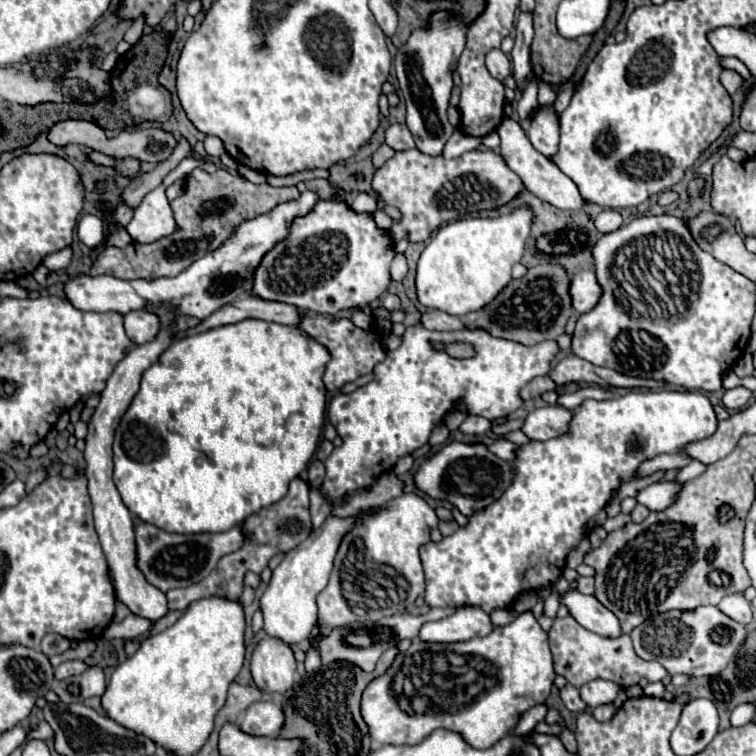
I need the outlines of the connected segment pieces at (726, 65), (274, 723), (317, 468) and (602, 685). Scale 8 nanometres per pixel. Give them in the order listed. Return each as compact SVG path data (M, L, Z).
M723 57L720 59L720 64L723 69L734 70L746 80L749 80L752 77L744 63L735 57Z
M257 701L253 703L239 721L239 727L249 735L273 737L285 725L283 709L273 701Z
M315 459L309 465L309 485L311 485L311 489L317 489L323 483L323 477L325 477L325 467L319 459Z
M591 681L581 687L581 699L591 709L605 703L613 703L617 693L619 693L619 685L613 685L613 681Z

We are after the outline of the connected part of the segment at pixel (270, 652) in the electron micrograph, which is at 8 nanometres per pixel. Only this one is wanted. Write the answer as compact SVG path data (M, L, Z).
M273 637L261 639L251 657L251 673L261 691L285 693L295 677L293 651Z

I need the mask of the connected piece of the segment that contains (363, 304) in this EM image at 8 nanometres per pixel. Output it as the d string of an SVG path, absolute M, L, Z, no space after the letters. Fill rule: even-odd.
M319 201L309 213L309 217L301 217L301 221L293 221L293 229L281 245L275 245L261 261L261 269L255 271L255 287L253 295L265 297L269 301L281 301L295 305L299 309L313 309L317 313L335 315L341 309L367 309L371 301L381 297L381 293L389 287L391 275L389 265L395 255L395 247L387 231L377 229L375 221L367 213L353 213L343 201Z

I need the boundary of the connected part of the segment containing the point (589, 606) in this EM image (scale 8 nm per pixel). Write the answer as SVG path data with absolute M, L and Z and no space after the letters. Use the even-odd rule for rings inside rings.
M559 577L553 587L559 591L559 595L563 595L561 603L567 605L567 609L571 611L571 617L579 625L603 637L623 635L619 619L609 609L605 609L593 595L583 595L579 591L567 591L569 583L565 577Z

